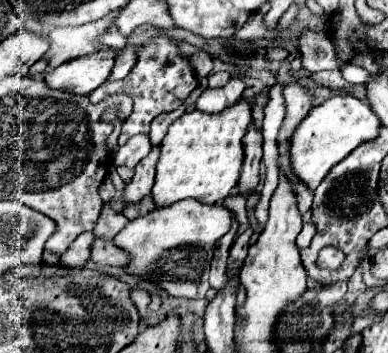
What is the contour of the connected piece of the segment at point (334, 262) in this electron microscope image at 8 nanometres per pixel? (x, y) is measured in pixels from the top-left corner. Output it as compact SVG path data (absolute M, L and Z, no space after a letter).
M326 246L320 250L315 264L319 269L336 270L336 268L340 268L342 260L344 260L342 250L338 250L334 246Z

